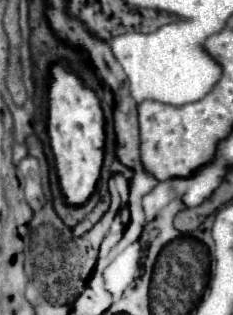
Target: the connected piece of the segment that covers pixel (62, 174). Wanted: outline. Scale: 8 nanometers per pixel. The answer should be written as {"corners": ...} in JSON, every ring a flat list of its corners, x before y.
{"corners":[[55,62,49,68,49,74,51,74,51,84,49,84,47,134,55,154,59,184,67,198,67,204,79,206,95,190,95,184,101,172,103,142,105,142,103,110,95,92,87,88,79,76,69,74,65,70,65,62]]}

